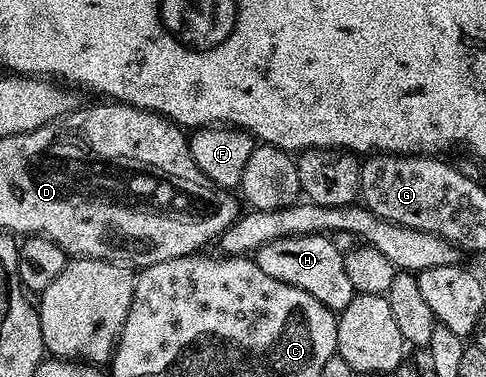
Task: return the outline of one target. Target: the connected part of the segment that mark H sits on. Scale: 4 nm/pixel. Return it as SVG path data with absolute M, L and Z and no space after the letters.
M327 234L282 237L262 245L254 252L256 264L258 269L262 269L262 273L270 273L270 277L278 281L286 281L298 289L306 289L310 297L322 301L322 305L337 313L346 309L346 305L350 305L350 301L358 294L354 285L350 285L344 256L345 252L338 250Z

